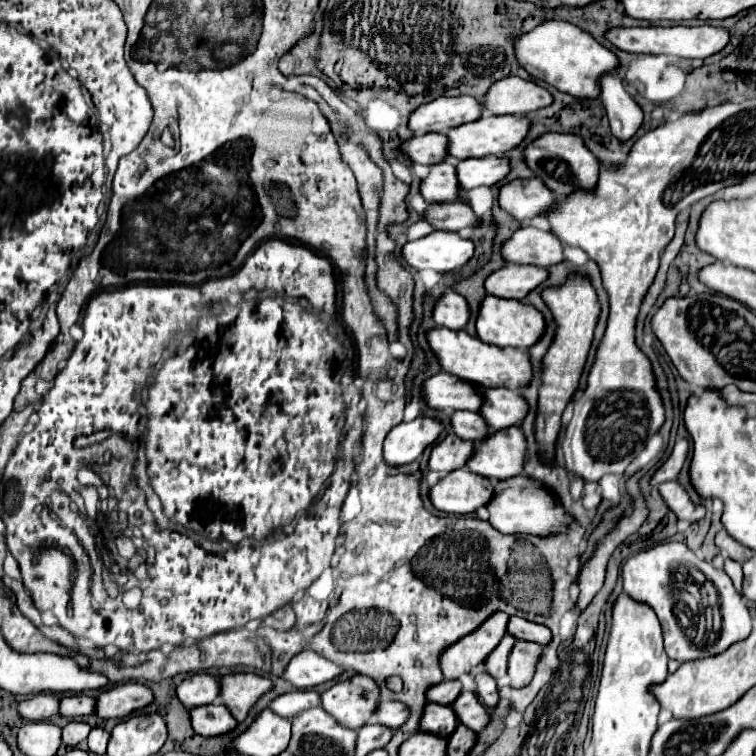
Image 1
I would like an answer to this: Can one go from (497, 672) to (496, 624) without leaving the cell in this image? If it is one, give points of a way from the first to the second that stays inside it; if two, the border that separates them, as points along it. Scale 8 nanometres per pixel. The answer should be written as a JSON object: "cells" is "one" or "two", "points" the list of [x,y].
{"cells":"two","points":[[485,664],[487,657],[499,646],[499,643],[501,643],[503,637],[508,632]]}

